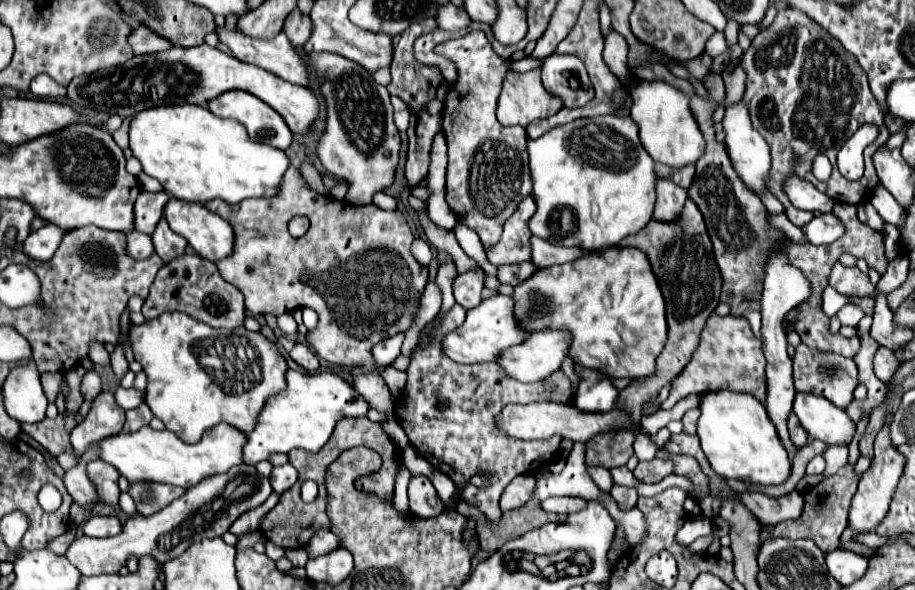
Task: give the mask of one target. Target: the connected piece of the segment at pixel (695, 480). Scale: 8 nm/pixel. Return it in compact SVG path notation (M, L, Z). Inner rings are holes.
M660 449L660 451L656 453L656 457L660 457L660 459L670 459L670 461L674 463L674 471L672 471L672 473L674 473L674 475L688 477L688 479L692 481L694 491L688 493L692 499L698 501L700 497L708 495L708 481L706 481L706 475L702 473L702 469L700 469L700 465L698 465L696 459L692 459L692 457L688 457L688 455L672 455L672 453L668 453L666 449Z

